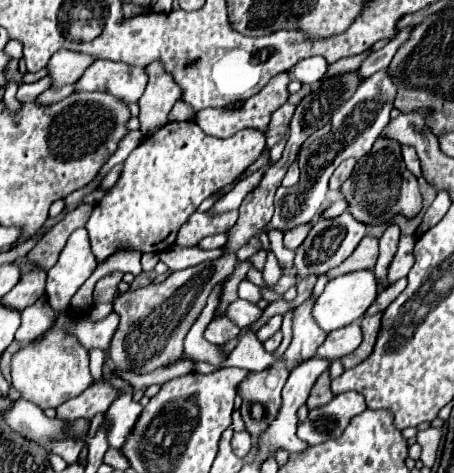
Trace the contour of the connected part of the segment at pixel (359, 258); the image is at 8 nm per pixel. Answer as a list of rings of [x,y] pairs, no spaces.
[[[364,236],[358,244],[358,248],[332,272],[328,272],[330,278],[336,278],[340,274],[348,274],[348,272],[356,272],[356,270],[372,270],[376,264],[376,256],[378,256],[378,238],[374,236]]]

